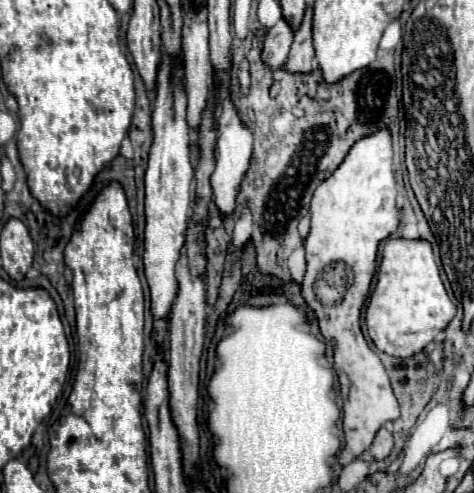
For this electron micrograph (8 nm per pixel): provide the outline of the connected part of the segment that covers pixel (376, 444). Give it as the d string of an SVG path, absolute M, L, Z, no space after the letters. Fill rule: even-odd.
M381 428L381 430L377 432L377 436L375 436L369 452L373 454L375 460L383 460L383 458L389 456L391 448L393 448L393 436L391 436L391 432L387 432L385 428Z

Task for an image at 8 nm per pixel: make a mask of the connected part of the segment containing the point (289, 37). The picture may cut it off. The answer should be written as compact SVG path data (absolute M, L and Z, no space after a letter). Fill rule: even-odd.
M281 18L273 28L269 28L265 36L265 46L263 46L263 60L271 68L281 68L287 60L287 54L291 50L293 42L293 28L291 24Z

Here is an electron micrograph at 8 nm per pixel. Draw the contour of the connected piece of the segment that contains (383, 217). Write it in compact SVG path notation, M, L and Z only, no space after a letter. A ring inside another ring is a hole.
M381 128L375 134L369 134L369 136L363 136L361 140L357 140L351 146L351 150L347 152L345 160L339 164L339 168L315 190L313 200L311 200L311 232L309 232L307 240L305 240L307 272L305 272L305 278L303 278L301 288L303 288L303 298L317 312L317 318L319 318L319 322L323 326L323 332L325 332L327 318L323 314L321 302L313 294L313 282L315 282L317 274L323 270L323 266L327 266L331 262L343 260L347 266L353 268L353 284L367 284L367 294L369 294L369 284L371 284L373 274L375 274L377 246L379 246L381 240L389 238L399 228L401 210L397 208L396 200L398 190L403 190L403 187L403 176L393 176L391 130L389 128Z

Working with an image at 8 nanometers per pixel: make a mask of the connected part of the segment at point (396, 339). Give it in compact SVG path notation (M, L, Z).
M387 240L377 274L377 286L371 294L365 316L369 336L377 350L397 358L409 358L433 342L433 338L447 328L453 316L455 306L441 282L431 244L427 240Z

